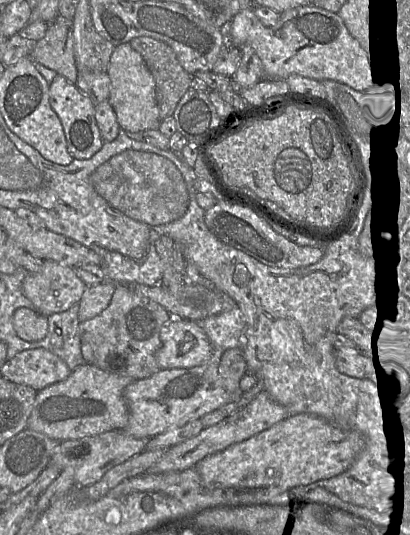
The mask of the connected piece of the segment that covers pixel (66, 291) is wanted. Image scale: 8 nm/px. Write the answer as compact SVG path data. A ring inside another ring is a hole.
M44 260L42 268L28 273L23 280L24 295L44 316L63 312L80 301L87 285L71 266Z

